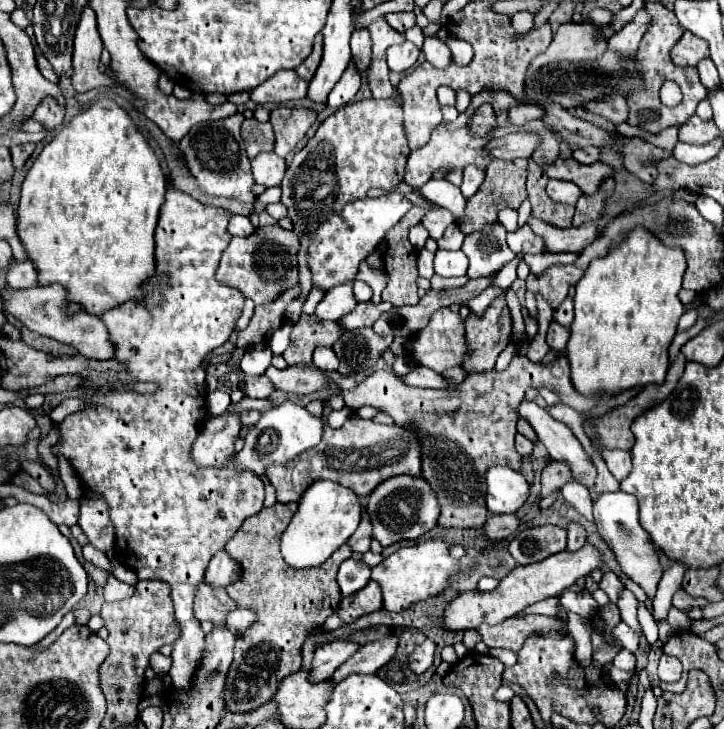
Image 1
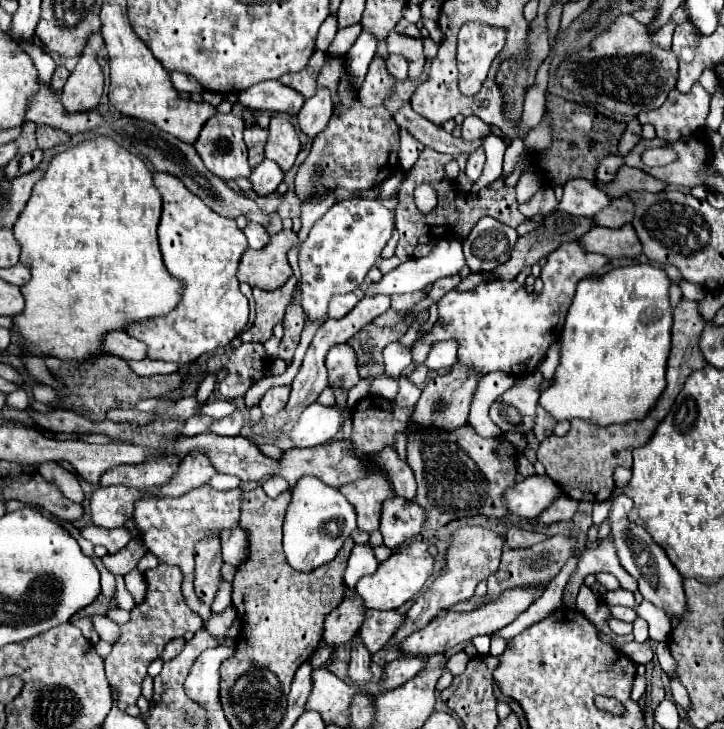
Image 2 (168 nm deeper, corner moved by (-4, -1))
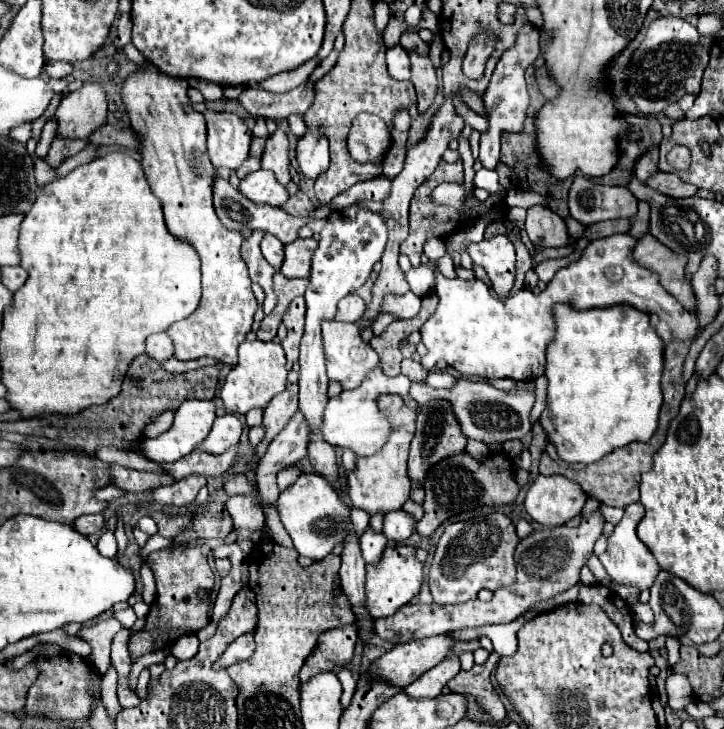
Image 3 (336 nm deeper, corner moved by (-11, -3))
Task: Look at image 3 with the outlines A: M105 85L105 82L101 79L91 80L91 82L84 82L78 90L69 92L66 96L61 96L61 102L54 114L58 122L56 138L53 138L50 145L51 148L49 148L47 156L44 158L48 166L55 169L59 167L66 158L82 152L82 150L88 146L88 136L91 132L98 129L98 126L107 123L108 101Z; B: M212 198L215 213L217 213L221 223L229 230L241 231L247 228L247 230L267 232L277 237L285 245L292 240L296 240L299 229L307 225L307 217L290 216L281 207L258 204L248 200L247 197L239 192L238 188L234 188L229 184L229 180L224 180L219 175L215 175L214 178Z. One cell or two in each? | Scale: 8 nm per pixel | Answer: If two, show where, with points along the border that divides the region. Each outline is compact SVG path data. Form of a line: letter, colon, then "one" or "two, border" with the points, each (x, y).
A: two, border (56, 137), (65, 136), (87, 140)
B: one

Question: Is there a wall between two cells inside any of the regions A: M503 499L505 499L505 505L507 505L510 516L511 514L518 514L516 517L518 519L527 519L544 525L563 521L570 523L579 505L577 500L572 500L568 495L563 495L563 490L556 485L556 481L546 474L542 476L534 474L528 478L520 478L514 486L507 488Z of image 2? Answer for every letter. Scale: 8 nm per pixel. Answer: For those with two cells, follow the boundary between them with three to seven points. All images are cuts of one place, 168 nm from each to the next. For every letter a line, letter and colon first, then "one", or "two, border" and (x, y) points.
A: two, border (563, 495), (560, 495), (536, 519), (537, 521)

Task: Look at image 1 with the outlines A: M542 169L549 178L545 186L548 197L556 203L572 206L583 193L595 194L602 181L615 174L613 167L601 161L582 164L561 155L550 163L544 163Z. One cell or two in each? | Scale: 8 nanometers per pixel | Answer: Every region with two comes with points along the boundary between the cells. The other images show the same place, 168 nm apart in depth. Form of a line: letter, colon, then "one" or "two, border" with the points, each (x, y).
A: two, border (549, 178), (569, 180), (583, 192)

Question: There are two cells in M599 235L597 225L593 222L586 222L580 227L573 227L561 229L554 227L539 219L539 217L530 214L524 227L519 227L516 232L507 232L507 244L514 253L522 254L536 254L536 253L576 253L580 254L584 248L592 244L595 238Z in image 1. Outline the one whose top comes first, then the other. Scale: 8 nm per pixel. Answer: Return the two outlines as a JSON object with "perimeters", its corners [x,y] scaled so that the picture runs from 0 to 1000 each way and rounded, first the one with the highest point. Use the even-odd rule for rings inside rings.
{"perimeters":[[[[732,294],[725,309],[732,311],[740,325],[747,325],[754,347],[801,348],[827,322],[825,309],[819,305],[809,305],[801,311],[787,310],[787,313],[775,314]]],[[[724,309],[713,318],[700,318],[700,335],[710,347],[740,348],[751,346],[751,332],[747,325],[740,325],[732,311]]]]}

